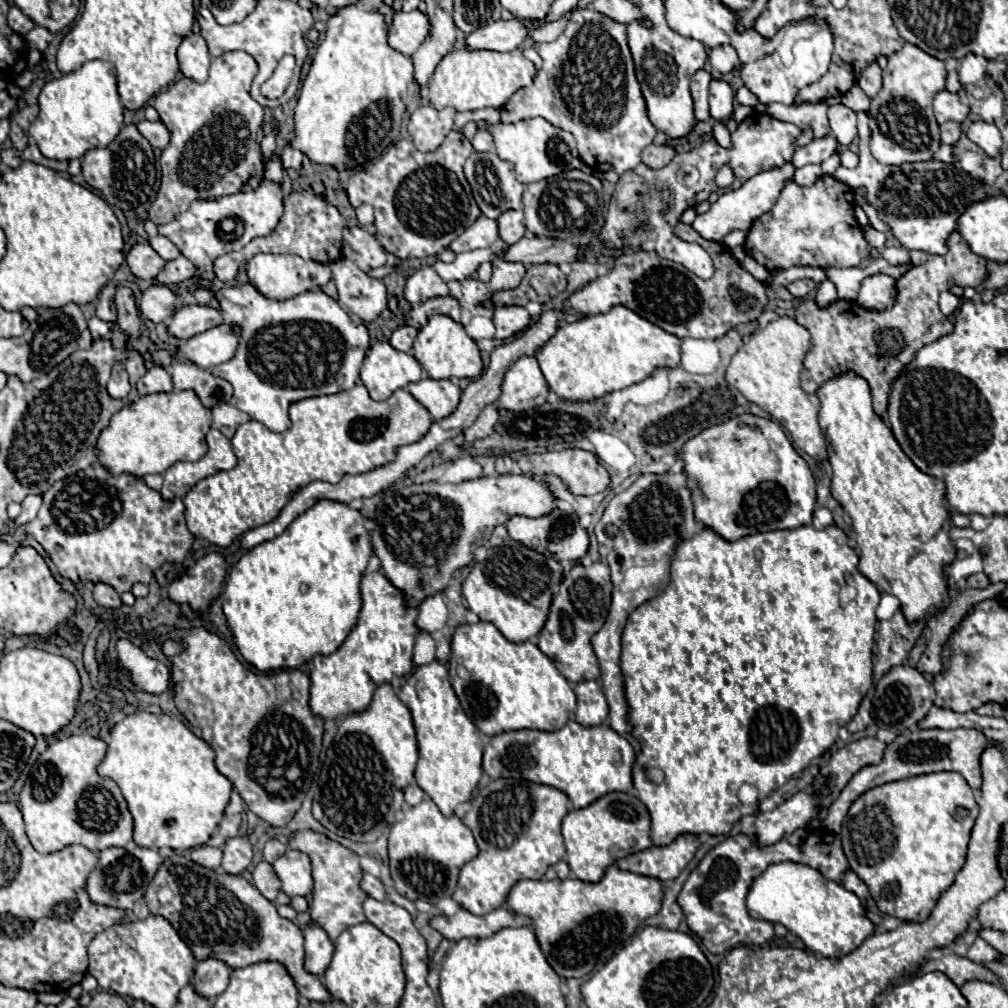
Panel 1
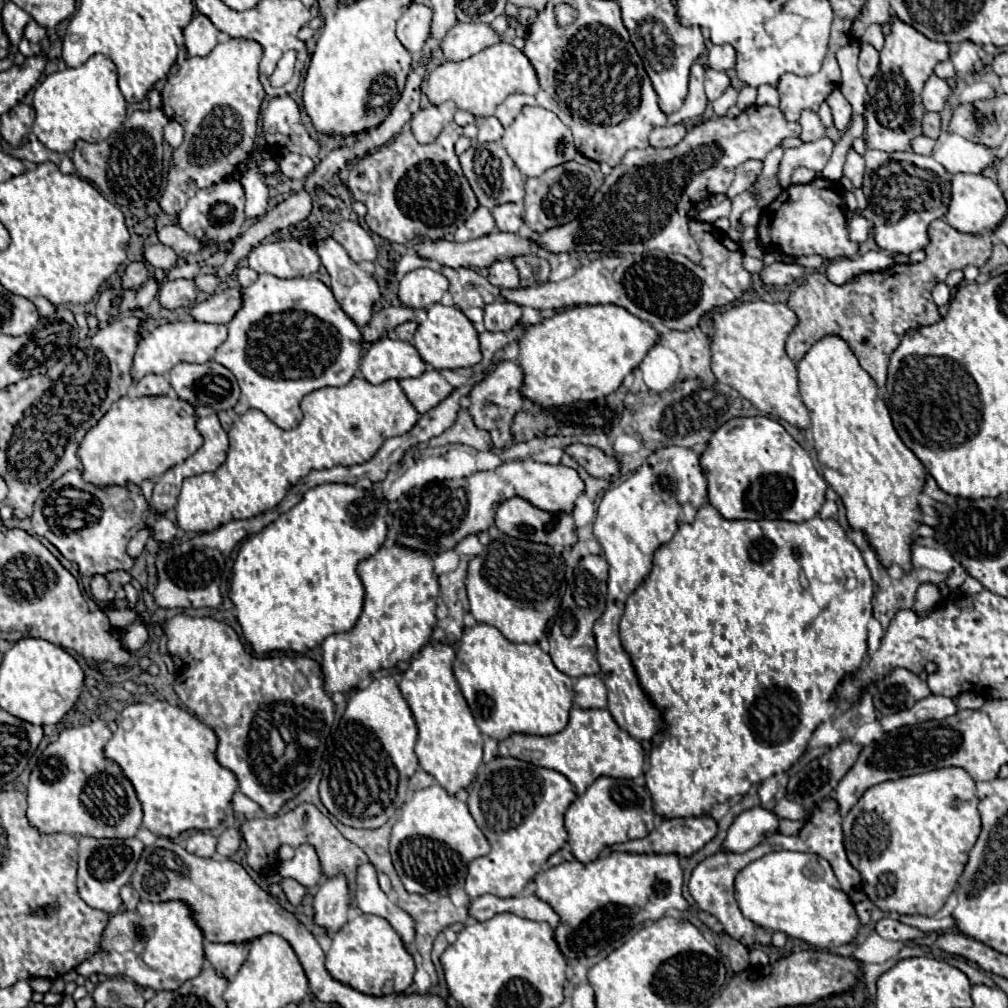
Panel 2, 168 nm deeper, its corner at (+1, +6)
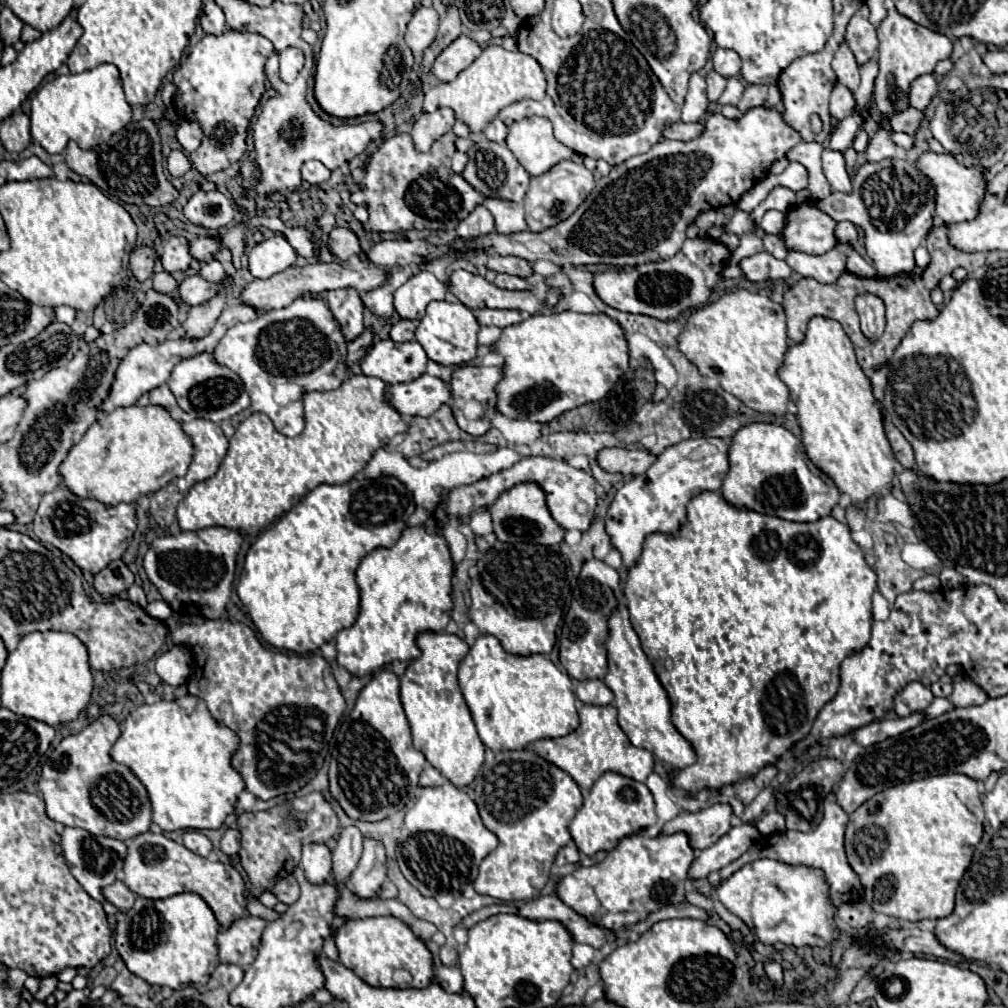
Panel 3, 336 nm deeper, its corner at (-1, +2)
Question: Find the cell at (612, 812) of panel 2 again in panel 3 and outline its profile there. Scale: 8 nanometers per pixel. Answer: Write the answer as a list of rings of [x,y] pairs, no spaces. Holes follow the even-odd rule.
[[[607,771],[593,783],[583,807],[571,821],[569,831],[581,853],[595,855],[599,851],[611,851],[623,837],[637,833],[639,829],[649,829],[655,823],[655,801],[645,783],[629,779],[615,771]]]

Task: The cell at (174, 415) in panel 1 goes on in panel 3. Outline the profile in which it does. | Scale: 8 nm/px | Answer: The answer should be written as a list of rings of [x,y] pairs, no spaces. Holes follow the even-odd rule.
[[[131,405],[119,407],[111,413],[103,413],[93,427],[83,435],[83,439],[71,447],[69,455],[59,467],[59,475],[63,477],[63,485],[81,499],[95,499],[105,503],[105,507],[115,507],[119,503],[133,503],[141,495],[151,495],[165,487],[175,477],[183,477],[193,457],[193,443],[183,433],[181,425],[171,419],[169,411],[157,405]]]

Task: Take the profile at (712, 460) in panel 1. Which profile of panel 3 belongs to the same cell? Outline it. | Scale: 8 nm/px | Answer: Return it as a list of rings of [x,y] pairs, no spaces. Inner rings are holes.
[[[753,423],[733,435],[729,447],[731,469],[721,487],[729,503],[801,523],[831,515],[841,497],[837,485],[807,459],[801,441],[789,439],[789,435],[791,431],[775,423]]]

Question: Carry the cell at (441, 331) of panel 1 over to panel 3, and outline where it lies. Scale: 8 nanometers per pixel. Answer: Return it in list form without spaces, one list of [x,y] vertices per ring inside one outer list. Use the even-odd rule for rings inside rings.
[[[433,301],[427,307],[425,317],[419,321],[415,329],[415,339],[425,349],[427,357],[439,365],[459,365],[469,363],[477,353],[477,331],[479,323],[469,307],[463,303],[449,303],[449,301]]]

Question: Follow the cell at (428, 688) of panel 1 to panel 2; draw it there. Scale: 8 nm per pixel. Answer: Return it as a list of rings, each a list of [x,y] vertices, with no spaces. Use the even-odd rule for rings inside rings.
[[[427,643],[411,661],[399,683],[419,729],[415,745],[419,765],[449,795],[455,795],[459,789],[467,789],[483,763],[483,737],[451,671],[453,659],[453,647],[443,643]]]

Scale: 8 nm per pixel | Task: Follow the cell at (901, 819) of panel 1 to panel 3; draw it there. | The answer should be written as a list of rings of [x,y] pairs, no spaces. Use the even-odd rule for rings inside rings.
[[[947,773],[889,787],[849,815],[845,851],[849,865],[859,875],[865,901],[877,911],[903,921],[941,919],[953,913],[955,891],[983,837],[983,805],[977,781],[961,773]]]

